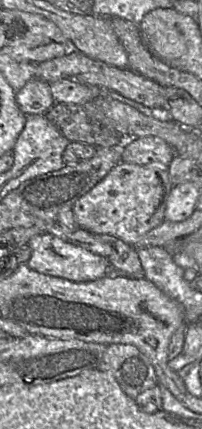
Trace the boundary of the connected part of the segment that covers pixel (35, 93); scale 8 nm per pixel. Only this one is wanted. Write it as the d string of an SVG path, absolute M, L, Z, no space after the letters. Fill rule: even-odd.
M41 79L29 81L22 89L16 91L16 103L19 109L27 115L44 115L55 104L50 83Z

